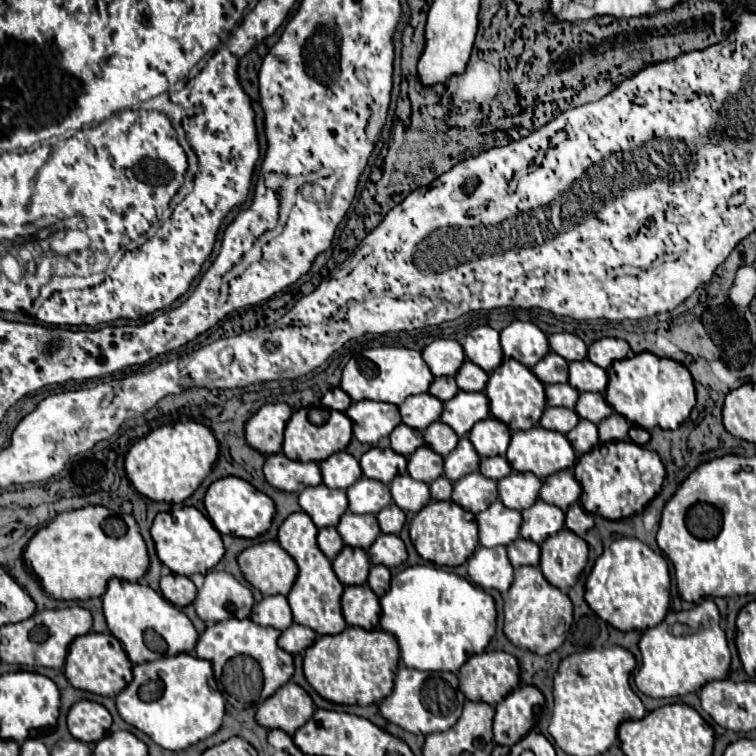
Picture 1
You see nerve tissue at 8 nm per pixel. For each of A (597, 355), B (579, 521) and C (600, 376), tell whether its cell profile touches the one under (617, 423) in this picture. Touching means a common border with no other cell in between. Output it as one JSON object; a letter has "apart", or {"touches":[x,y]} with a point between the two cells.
{"A":"apart","B":"apart","C":"apart"}

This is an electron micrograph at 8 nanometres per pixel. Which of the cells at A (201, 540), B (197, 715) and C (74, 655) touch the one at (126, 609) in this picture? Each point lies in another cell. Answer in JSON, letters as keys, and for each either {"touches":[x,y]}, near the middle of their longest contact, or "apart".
{"A":"apart","B":{"touches":[148,661]},"C":{"touches":[122,646]}}

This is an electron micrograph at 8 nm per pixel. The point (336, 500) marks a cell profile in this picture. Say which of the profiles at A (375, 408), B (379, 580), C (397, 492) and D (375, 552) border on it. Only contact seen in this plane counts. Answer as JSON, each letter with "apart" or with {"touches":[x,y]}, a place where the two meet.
{"A":"apart","B":"apart","C":"apart","D":"apart"}

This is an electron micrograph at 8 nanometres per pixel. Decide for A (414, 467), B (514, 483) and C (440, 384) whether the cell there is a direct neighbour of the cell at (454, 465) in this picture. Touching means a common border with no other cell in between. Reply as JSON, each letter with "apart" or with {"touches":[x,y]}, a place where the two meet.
{"A":{"touches":[443,466]},"B":"apart","C":"apart"}

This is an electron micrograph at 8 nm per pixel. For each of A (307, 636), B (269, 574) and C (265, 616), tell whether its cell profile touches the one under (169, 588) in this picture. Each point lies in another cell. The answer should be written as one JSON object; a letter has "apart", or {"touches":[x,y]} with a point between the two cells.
{"A":"apart","B":"apart","C":"apart"}

